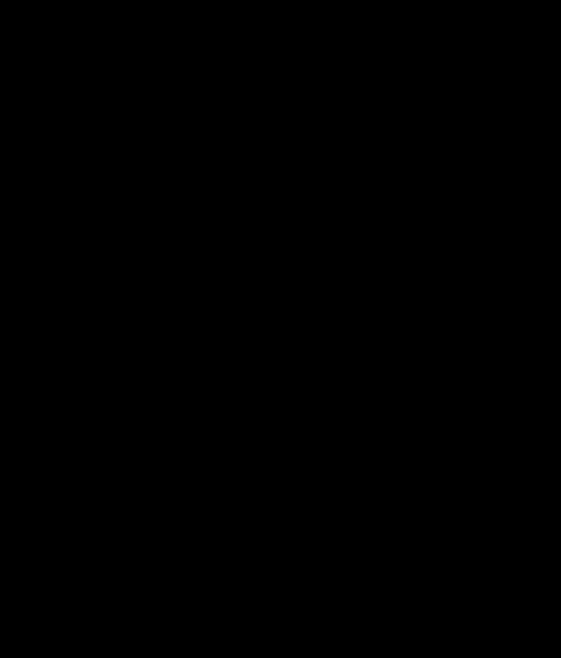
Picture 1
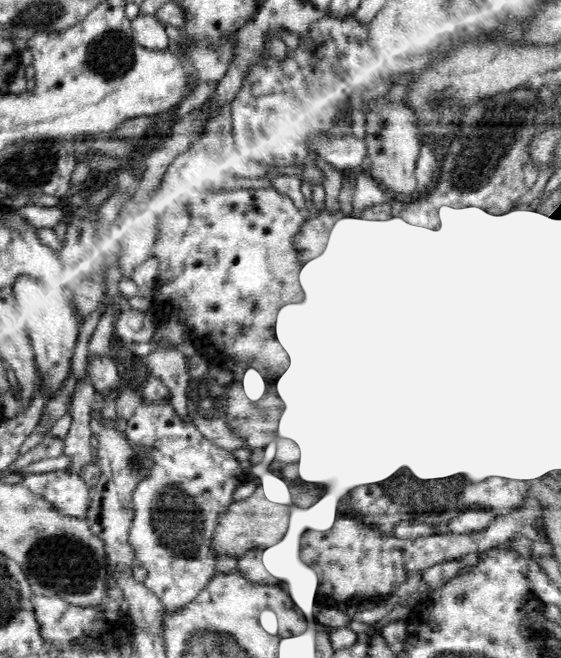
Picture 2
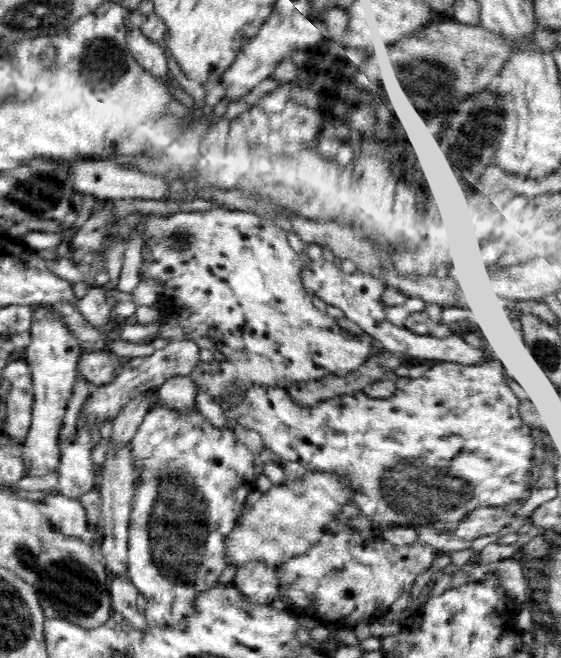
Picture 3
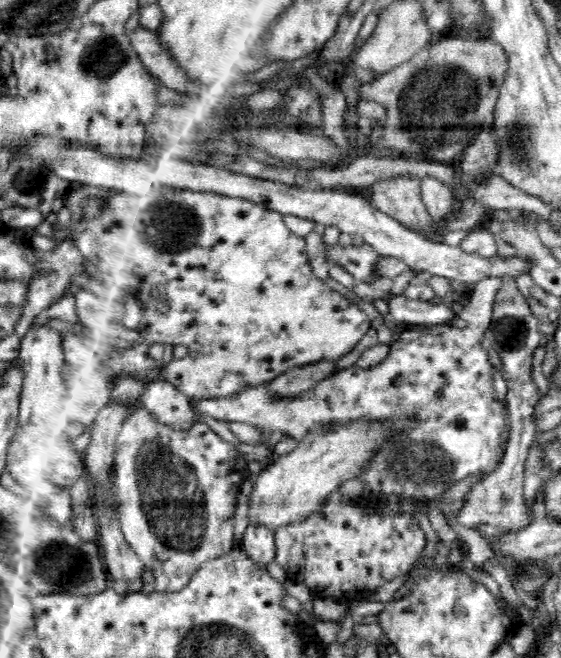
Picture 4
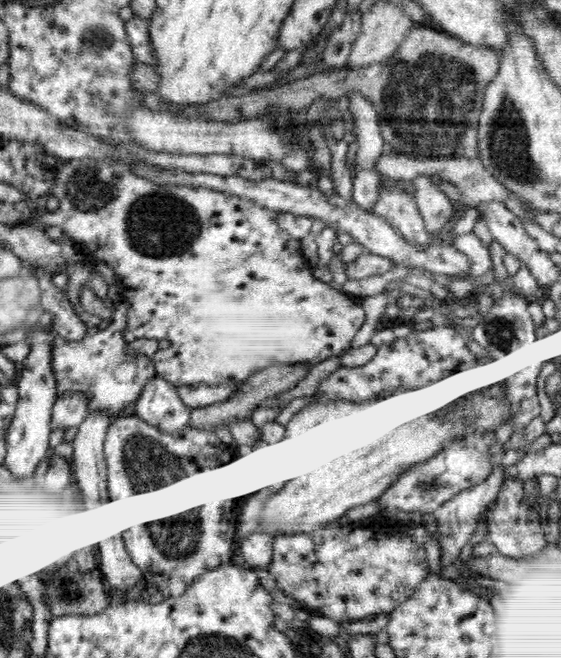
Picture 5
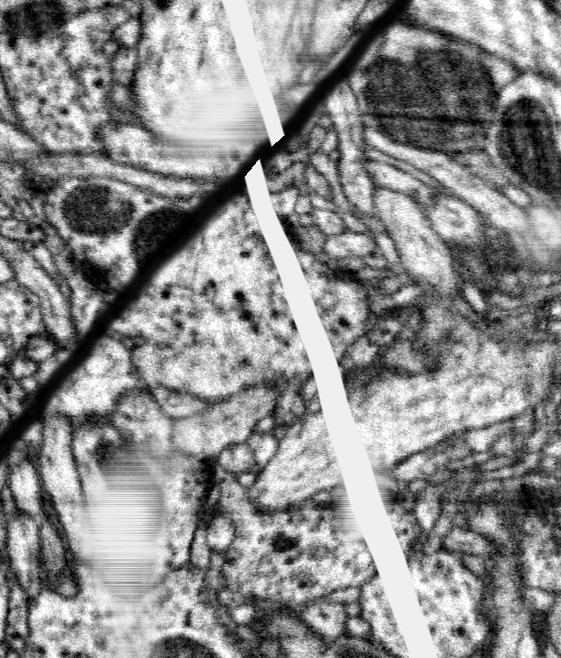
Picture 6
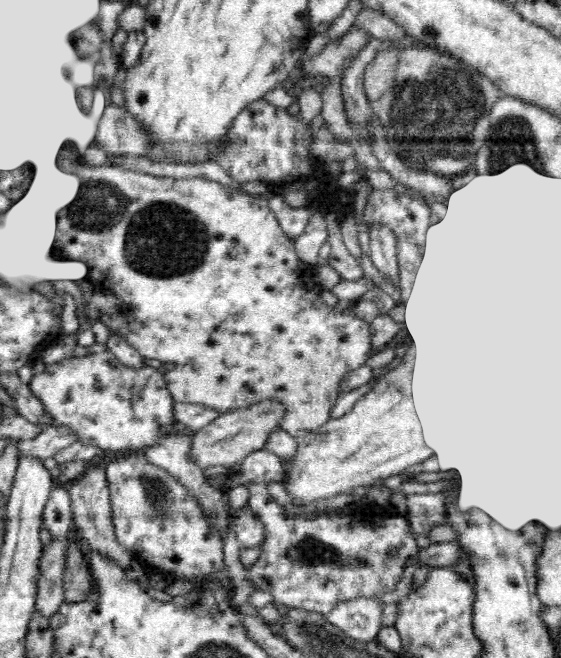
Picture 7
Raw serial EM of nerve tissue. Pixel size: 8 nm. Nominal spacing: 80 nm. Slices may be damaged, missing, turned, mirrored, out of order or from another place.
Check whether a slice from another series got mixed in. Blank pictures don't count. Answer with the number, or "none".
none

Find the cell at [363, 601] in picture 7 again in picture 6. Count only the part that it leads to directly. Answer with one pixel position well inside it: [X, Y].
[328, 620]

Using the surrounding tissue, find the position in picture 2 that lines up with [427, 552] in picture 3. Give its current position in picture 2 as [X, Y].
[428, 545]

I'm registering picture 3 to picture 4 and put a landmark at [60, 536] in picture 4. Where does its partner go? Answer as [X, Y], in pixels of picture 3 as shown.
[68, 559]

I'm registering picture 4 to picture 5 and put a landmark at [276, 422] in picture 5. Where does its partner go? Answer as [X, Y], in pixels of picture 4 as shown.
[287, 434]

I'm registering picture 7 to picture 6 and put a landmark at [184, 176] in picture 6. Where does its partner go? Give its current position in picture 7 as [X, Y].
[177, 162]

